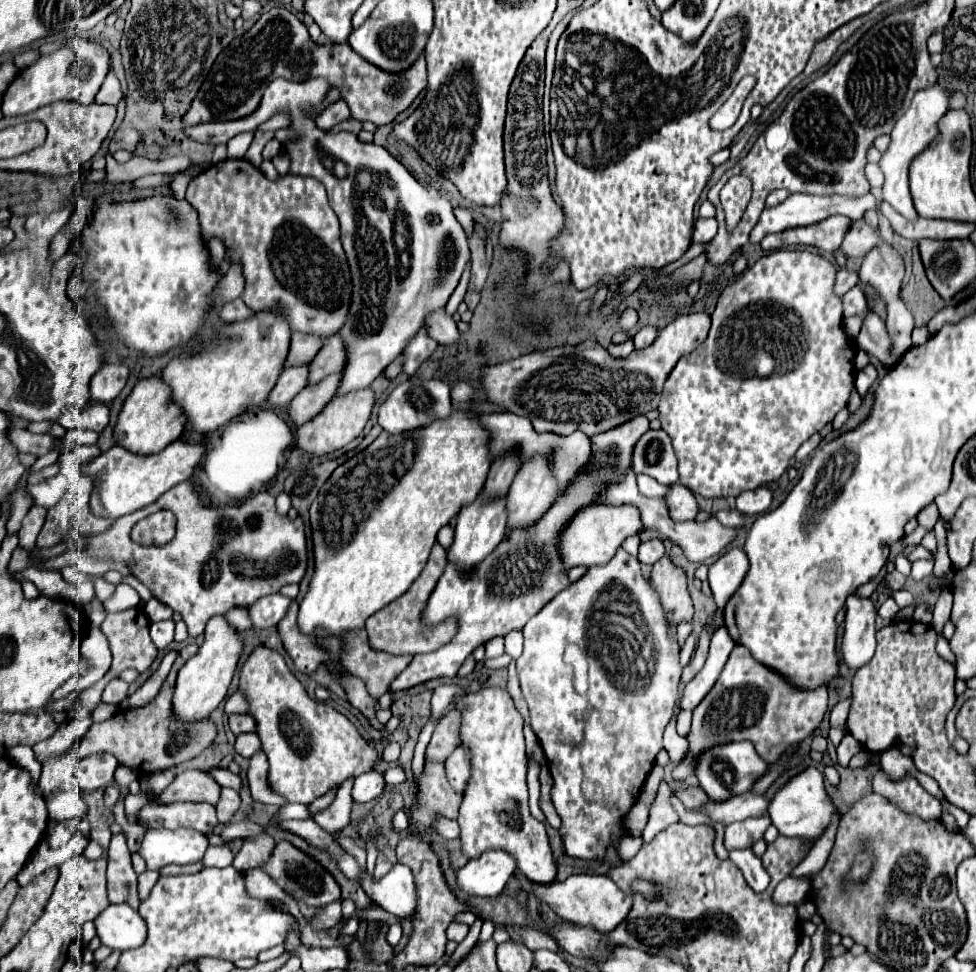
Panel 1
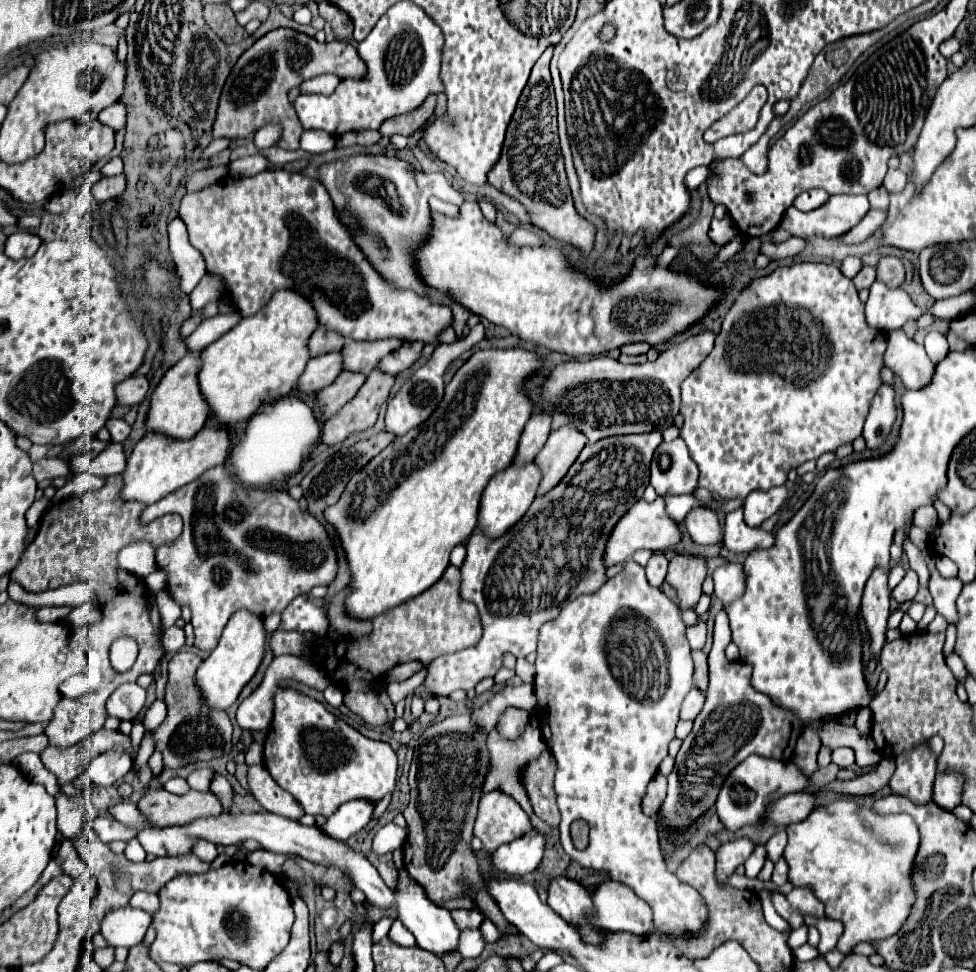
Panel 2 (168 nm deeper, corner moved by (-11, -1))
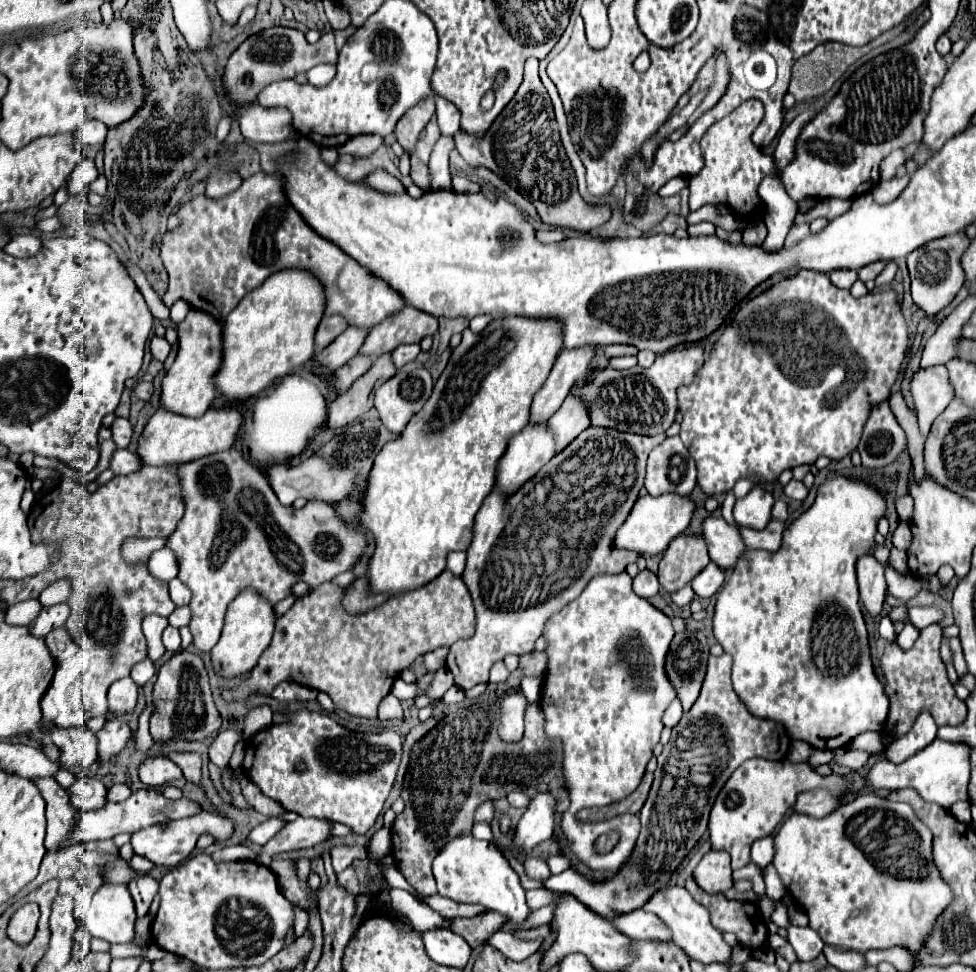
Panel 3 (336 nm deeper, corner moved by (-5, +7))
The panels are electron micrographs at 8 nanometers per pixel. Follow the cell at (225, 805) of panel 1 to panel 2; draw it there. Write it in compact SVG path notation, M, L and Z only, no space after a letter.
M215 774L211 778L211 784L209 784L209 790L221 798L221 804L225 810L229 810L229 806L233 804L233 790L229 786L229 782L221 776L221 774Z

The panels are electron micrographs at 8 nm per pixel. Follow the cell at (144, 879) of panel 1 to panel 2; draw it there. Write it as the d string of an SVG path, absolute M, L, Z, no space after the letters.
M85 820L83 822L83 830L81 834L73 840L73 848L77 850L79 858L87 864L91 876L95 876L97 884L99 884L99 892L95 894L95 900L91 902L91 924L99 924L101 918L105 916L105 912L113 910L113 908L120 908L127 905L127 902L131 900L131 896L139 890L145 890L145 892L159 892L169 880L173 880L175 876L187 872L187 874L193 874L193 872L207 872L209 870L209 864L207 862L201 862L195 854L189 854L189 856L179 856L179 858L155 858L153 862L141 862L141 864L135 864L135 862L129 862L125 858L125 854L113 854L109 850L107 844L103 844L97 836L95 836L95 830L91 828L93 820Z

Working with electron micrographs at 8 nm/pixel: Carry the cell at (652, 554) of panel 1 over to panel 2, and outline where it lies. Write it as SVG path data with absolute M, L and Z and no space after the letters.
M653 554L651 560L645 566L645 574L647 574L649 584L659 588L663 584L663 580L665 580L665 574L667 574L667 560L665 560L665 556L663 554Z

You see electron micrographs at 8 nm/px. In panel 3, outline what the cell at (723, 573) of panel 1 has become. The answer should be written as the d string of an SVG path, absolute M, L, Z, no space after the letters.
M709 562L707 568L701 574L697 574L697 578L691 580L691 586L693 586L693 590L695 590L697 596L711 598L721 588L723 580L725 580L723 570L715 562Z

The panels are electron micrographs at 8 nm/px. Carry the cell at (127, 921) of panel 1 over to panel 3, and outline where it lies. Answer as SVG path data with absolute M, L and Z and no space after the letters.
M103 884L93 894L83 924L95 938L103 938L109 944L125 944L133 940L135 918L135 904L127 886Z

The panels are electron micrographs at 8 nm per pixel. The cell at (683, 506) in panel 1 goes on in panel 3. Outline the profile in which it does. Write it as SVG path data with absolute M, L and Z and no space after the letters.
M707 516L703 520L703 540L707 542L711 560L721 568L733 568L745 544L735 526L727 524L723 518Z

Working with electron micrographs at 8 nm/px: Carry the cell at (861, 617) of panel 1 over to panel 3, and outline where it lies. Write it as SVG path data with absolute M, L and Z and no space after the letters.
M873 554L861 556L857 560L857 580L865 610L871 616L879 616L885 602L885 578L883 578L883 566L875 560Z

